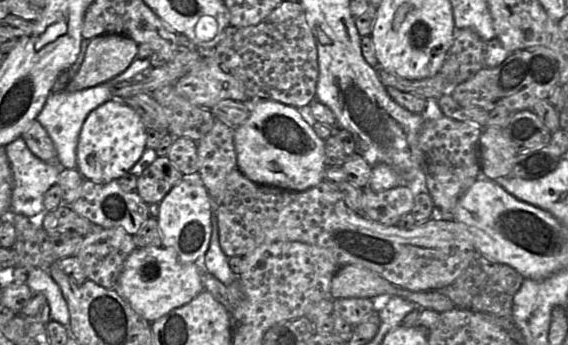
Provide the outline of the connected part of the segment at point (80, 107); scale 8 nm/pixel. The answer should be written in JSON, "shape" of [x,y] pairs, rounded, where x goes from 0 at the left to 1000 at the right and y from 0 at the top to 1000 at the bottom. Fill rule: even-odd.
{"shape":[[[239,165],[218,209],[192,238],[130,267],[116,258],[106,267],[90,267],[63,345],[81,374],[92,403],[107,487],[136,487],[136,414],[144,362],[164,316],[197,287],[195,252],[199,243],[231,232],[241,214],[264,197],[268,197],[268,188],[261,168],[248,171]]]}

